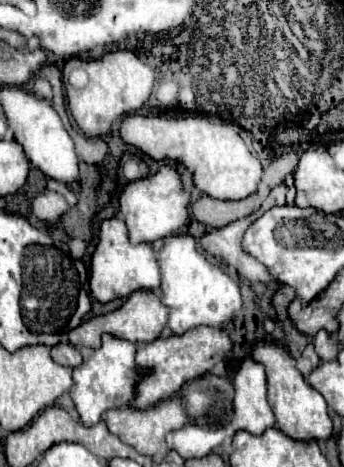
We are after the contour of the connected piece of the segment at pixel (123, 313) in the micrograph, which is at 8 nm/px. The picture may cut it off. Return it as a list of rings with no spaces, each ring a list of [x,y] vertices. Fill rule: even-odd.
[[[142,288],[142,290],[132,292],[118,310],[104,314],[104,316],[94,316],[82,322],[78,328],[70,330],[70,342],[76,346],[80,344],[80,346],[90,346],[90,348],[100,348],[102,344],[100,336],[104,332],[118,336],[118,338],[126,338],[130,342],[152,342],[162,334],[166,320],[168,320],[168,308],[162,304],[160,296],[154,290]]]

